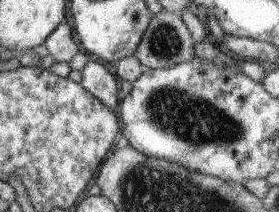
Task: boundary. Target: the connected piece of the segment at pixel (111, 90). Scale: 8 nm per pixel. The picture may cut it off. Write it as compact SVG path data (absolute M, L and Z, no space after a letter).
M89 61L83 70L80 84L90 91L97 100L102 101L109 109L114 110L119 105L119 85L114 74L101 63Z

